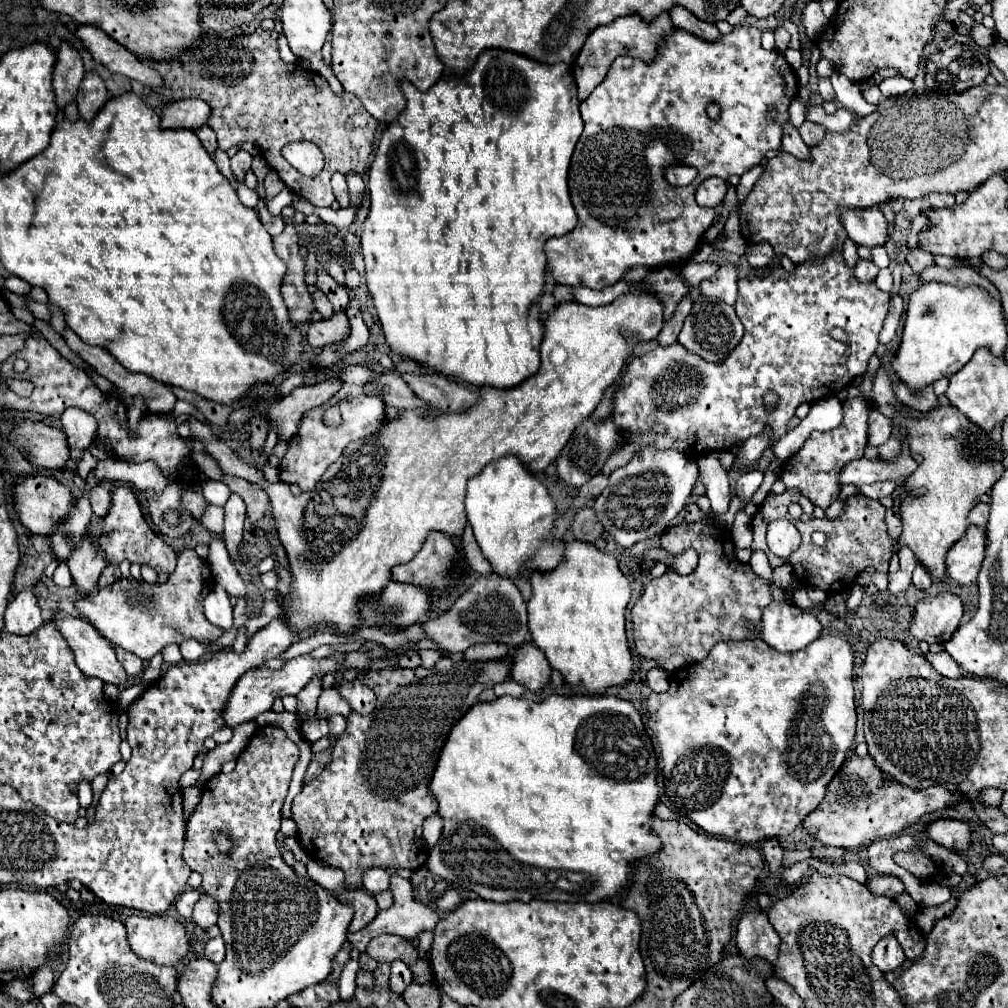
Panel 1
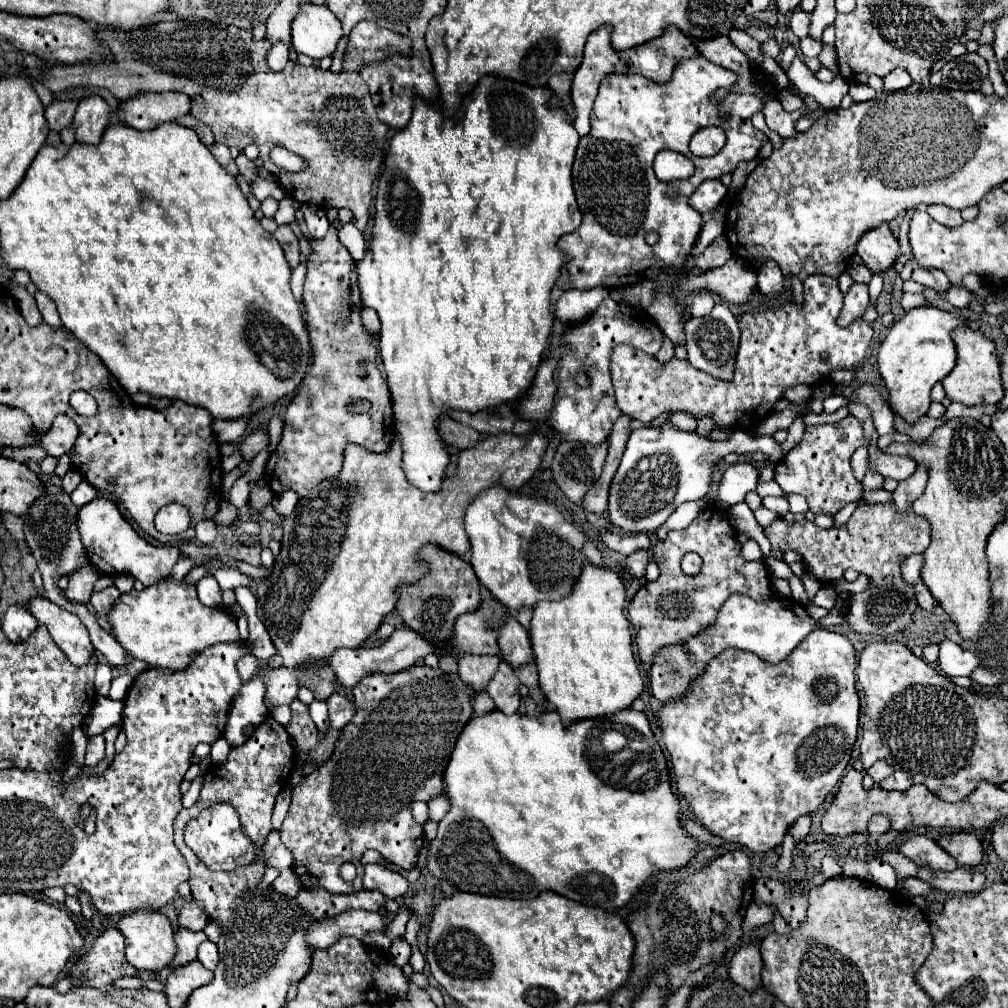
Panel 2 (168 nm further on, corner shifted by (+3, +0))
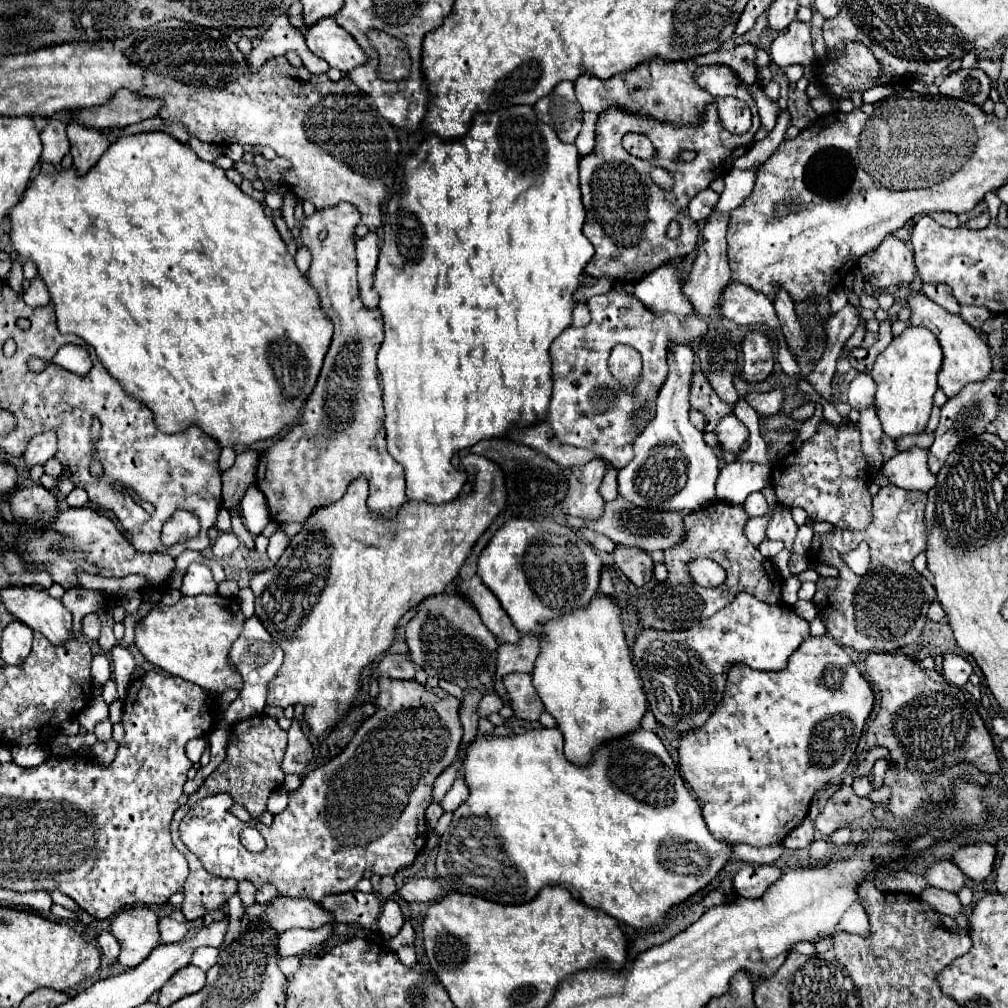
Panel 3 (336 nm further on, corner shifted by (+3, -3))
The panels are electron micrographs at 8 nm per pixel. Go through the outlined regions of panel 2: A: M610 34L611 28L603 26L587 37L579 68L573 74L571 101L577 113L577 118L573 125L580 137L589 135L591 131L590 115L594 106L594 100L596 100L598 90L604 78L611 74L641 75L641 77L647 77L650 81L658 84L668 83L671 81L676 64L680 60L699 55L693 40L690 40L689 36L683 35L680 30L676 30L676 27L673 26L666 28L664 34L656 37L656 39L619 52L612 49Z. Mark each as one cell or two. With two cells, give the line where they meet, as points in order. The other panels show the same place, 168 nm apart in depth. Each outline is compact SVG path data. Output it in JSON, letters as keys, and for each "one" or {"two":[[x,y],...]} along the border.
{"A":"one"}

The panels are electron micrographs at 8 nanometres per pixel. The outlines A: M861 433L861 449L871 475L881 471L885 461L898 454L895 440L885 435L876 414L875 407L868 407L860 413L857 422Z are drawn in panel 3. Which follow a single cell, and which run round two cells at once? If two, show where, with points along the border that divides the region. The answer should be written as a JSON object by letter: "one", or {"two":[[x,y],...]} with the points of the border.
{"A":{"two":[[884,435],[880,438],[880,451],[885,460]]}}

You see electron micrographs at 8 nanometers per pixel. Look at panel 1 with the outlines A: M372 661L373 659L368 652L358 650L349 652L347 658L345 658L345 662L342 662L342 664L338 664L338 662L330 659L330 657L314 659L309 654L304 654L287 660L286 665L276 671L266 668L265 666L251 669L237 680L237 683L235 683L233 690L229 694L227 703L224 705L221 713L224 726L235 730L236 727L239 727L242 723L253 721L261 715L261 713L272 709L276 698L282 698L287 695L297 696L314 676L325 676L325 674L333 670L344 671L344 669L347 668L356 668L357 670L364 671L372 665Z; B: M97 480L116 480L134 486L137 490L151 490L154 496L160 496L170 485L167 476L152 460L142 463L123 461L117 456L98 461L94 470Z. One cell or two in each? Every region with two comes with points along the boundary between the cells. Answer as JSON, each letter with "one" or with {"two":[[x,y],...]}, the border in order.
{"A":"one","B":"one"}

